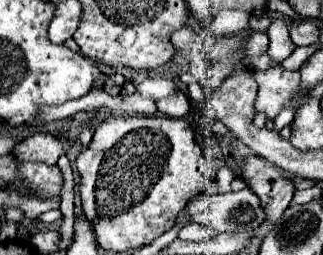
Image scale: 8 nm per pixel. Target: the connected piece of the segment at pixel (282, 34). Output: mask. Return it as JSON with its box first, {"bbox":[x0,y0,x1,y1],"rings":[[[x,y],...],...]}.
{"bbox":[268,18,294,62],"rings":[[[276,18],[276,20],[272,20],[272,24],[270,24],[270,28],[268,28],[268,38],[270,38],[270,44],[268,44],[268,54],[274,58],[274,60],[278,60],[278,62],[282,62],[284,58],[288,58],[292,52],[294,52],[294,42],[290,40],[290,34],[288,34],[288,30],[290,30],[290,24],[288,24],[288,20],[286,18]]]}

